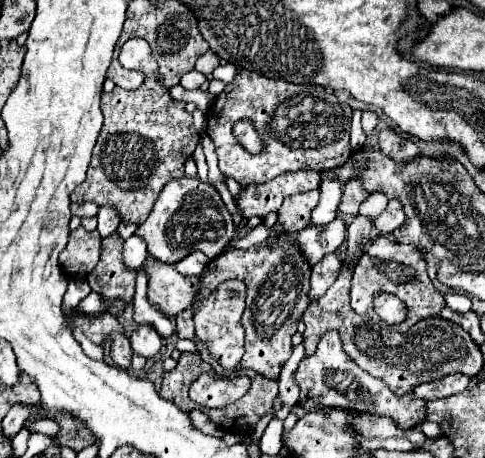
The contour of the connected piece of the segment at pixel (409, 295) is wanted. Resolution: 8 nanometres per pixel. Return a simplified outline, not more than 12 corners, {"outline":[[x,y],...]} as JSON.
{"outline":[[379,237],[355,263],[351,307],[375,315],[379,291],[397,293],[397,331],[439,315],[443,295],[423,255]]}

